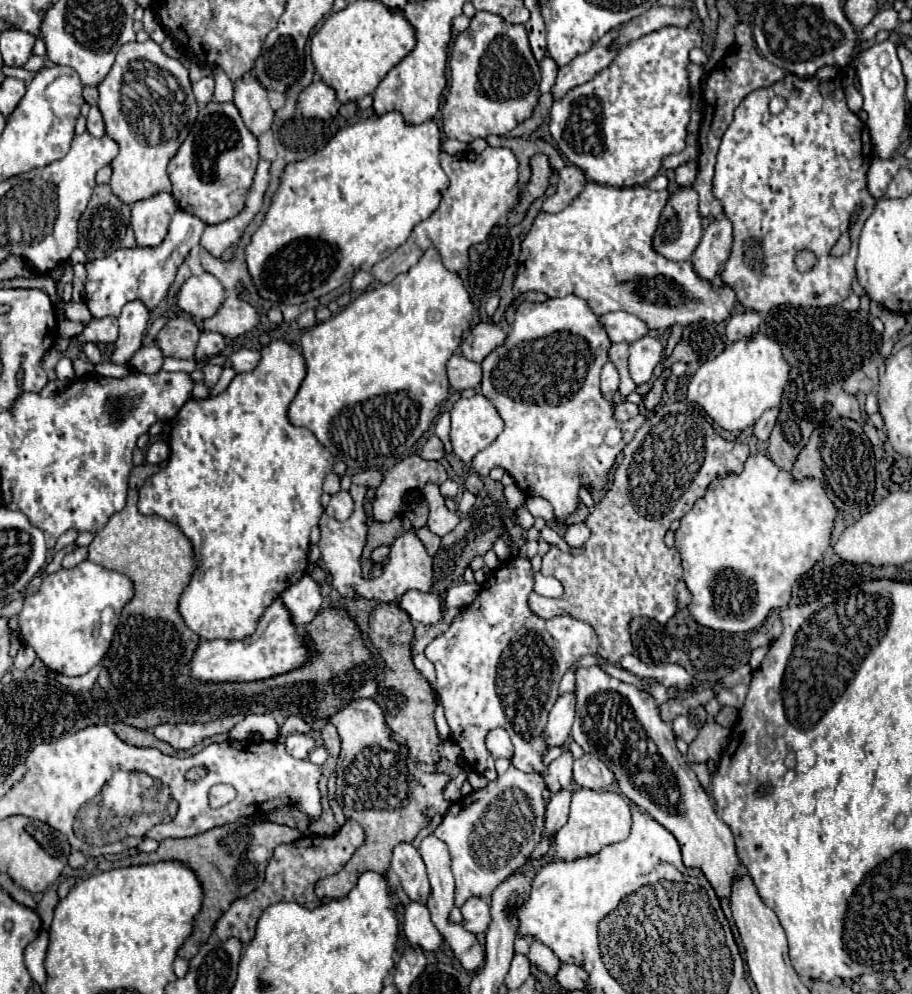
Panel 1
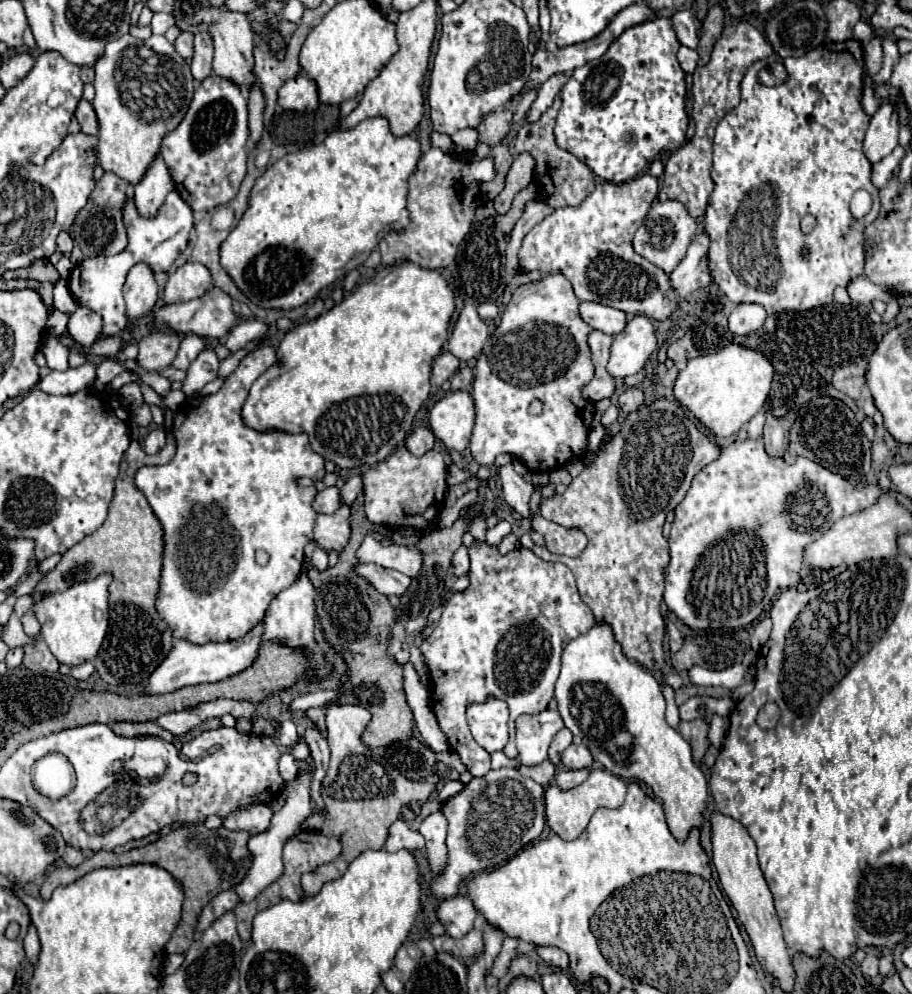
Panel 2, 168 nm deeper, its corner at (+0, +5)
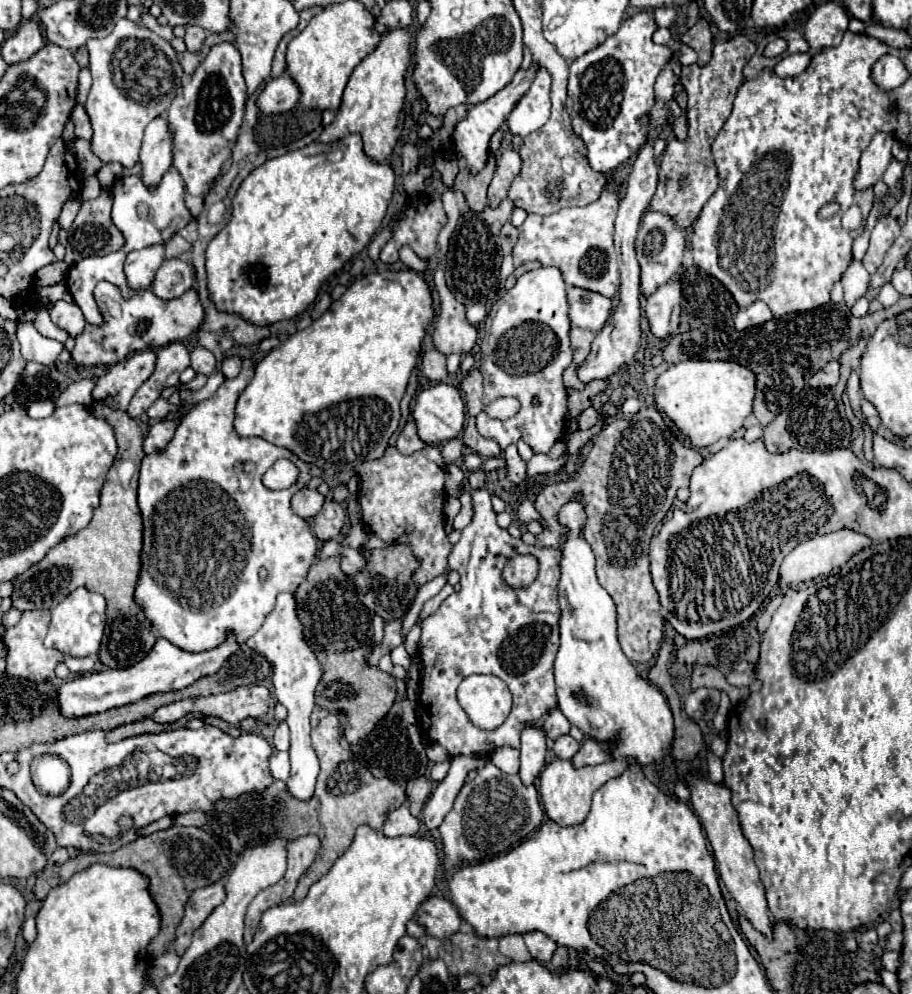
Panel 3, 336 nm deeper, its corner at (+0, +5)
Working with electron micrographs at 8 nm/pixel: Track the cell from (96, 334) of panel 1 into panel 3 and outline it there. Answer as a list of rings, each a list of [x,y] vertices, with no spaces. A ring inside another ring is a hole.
[[[57,301],[51,307],[51,321],[61,327],[63,331],[67,331],[71,337],[77,337],[83,327],[85,327],[85,319],[83,319],[83,311],[79,311],[79,307],[75,303],[65,303],[65,301]]]

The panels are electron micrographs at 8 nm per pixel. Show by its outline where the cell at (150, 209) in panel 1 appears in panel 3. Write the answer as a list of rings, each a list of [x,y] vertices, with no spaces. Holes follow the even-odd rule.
[[[155,119],[145,129],[145,139],[141,147],[141,179],[145,187],[157,187],[159,179],[171,167],[171,133],[167,129],[167,121]]]

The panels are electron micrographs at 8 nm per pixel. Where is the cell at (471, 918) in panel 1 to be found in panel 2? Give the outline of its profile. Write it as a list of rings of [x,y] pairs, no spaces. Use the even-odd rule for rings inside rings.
[[[449,897],[437,905],[437,919],[445,925],[447,935],[453,939],[461,939],[473,929],[473,921],[477,911],[469,897]]]

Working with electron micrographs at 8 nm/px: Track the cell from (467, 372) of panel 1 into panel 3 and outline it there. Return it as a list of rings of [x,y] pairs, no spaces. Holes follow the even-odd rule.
[[[435,349],[425,351],[423,359],[421,359],[421,371],[427,375],[427,379],[441,383],[447,377],[447,365],[445,365],[447,357]]]

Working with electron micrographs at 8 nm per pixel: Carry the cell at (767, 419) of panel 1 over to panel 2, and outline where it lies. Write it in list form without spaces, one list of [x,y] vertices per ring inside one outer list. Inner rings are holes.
[[[759,411],[759,413],[747,423],[749,439],[759,439],[759,437],[763,435],[763,423],[765,423],[765,415],[763,415],[763,411]]]

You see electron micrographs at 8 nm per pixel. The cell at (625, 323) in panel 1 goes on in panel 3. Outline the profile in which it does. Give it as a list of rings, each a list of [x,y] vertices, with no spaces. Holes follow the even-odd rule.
[[[567,287],[567,299],[571,307],[569,317],[575,327],[583,327],[583,329],[599,333],[605,327],[607,319],[611,317],[611,311],[613,311],[611,299],[599,293]]]

